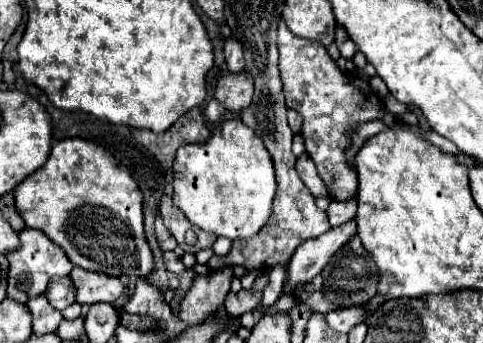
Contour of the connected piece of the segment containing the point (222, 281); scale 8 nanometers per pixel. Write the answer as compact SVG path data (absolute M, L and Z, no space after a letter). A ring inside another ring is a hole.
M224 265L210 275L196 277L180 303L180 319L192 325L206 321L226 299L232 283L232 267Z

